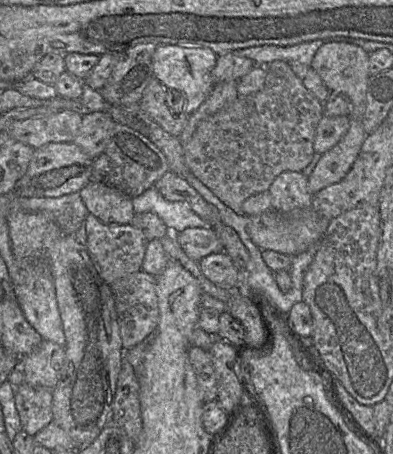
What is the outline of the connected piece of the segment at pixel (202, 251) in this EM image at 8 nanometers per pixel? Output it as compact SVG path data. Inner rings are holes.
M212 227L187 228L175 236L185 254L198 263L212 253L223 251L222 244Z

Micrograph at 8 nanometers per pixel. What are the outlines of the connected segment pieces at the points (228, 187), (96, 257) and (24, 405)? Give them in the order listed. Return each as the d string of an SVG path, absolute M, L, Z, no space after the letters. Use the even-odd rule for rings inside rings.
M273 61L265 68L265 84L260 91L238 96L220 111L208 116L199 123L191 139L183 145L191 173L238 215L245 215L242 204L247 198L269 190L282 172L302 172L311 163L315 153L316 129L323 116L323 103L307 90L288 62Z
M89 214L85 220L87 235L86 247L92 257L99 275L109 286L116 280L142 269L142 263L149 241L141 230L132 224L104 224L94 215Z
M25 382L15 388L15 405L22 429L36 435L53 421L52 390Z

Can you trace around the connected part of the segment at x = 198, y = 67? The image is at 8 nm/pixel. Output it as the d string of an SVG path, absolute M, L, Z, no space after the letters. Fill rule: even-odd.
M157 45L152 55L153 77L168 90L176 90L184 96L183 112L191 115L205 101L214 84L212 71L218 55L209 48L183 47L178 45Z

